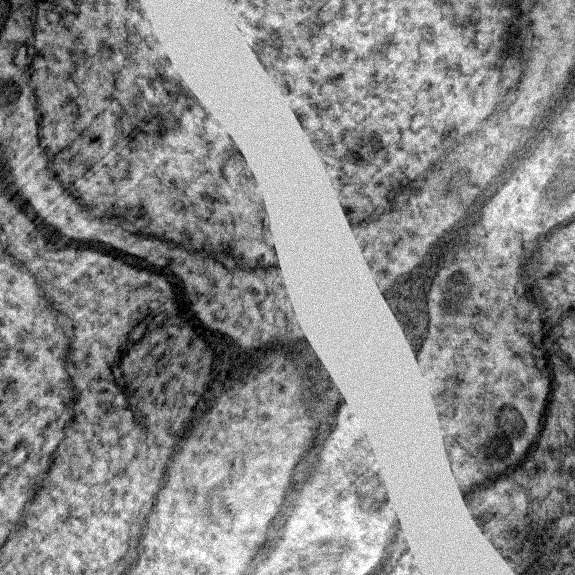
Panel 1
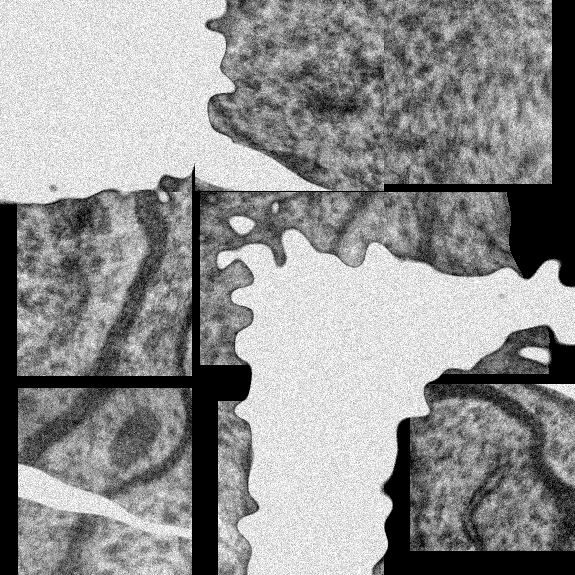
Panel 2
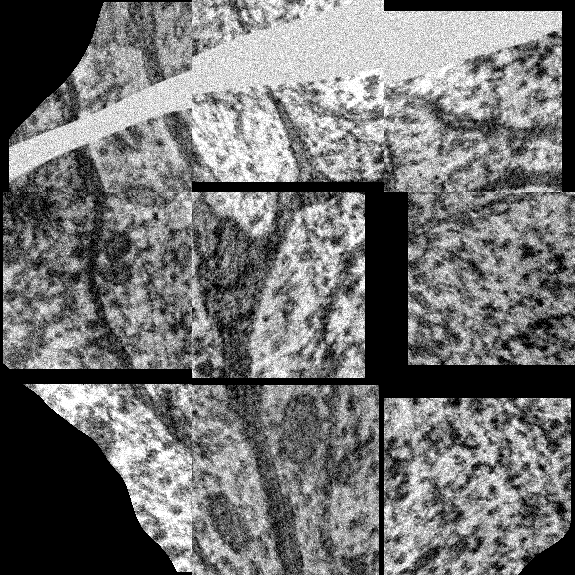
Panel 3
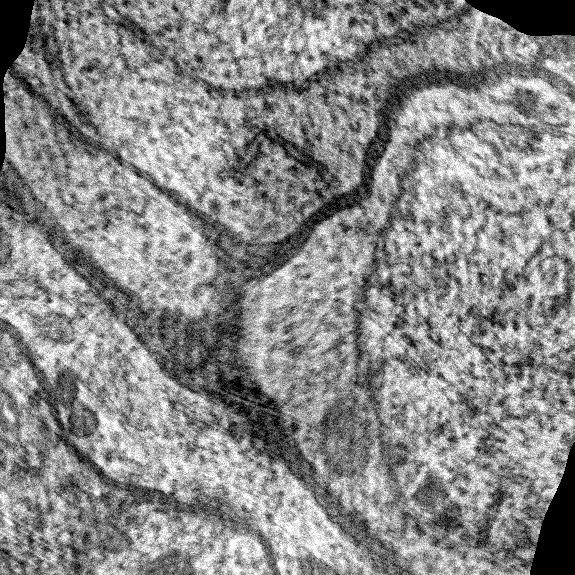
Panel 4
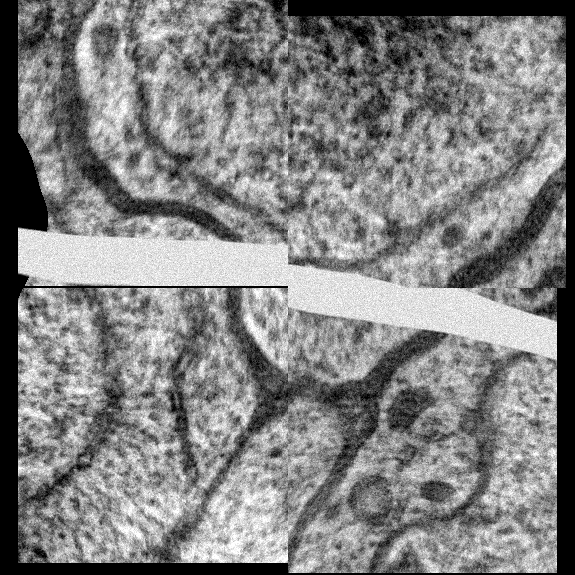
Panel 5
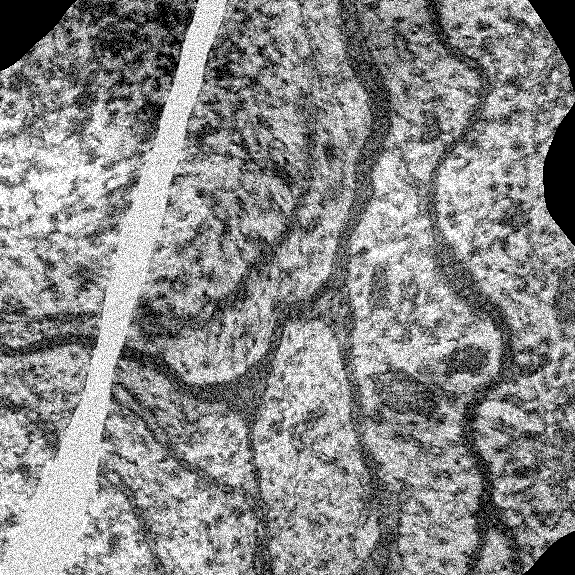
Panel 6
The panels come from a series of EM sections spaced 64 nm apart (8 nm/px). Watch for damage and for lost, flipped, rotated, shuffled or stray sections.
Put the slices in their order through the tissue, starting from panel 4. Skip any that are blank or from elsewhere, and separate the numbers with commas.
4, 3, 1, 2, 5, 6

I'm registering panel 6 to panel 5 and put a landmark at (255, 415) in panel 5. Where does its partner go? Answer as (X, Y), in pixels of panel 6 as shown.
(247, 422)

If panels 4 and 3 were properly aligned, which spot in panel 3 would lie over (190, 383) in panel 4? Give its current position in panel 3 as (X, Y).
(210, 304)

